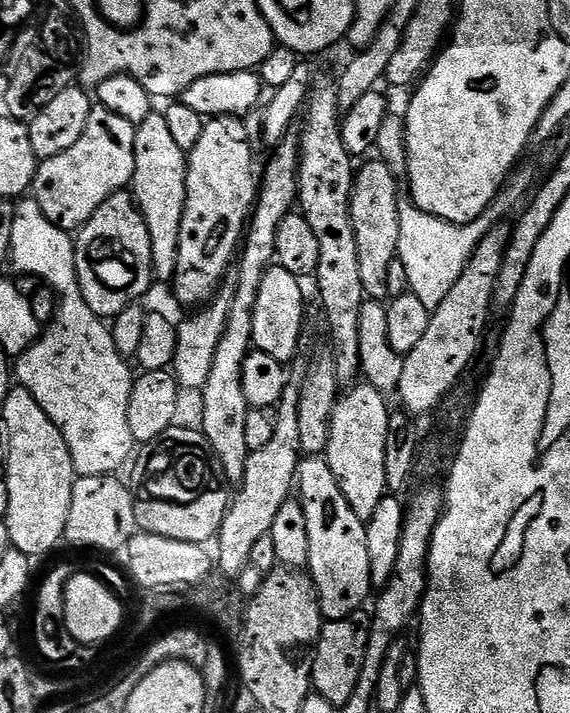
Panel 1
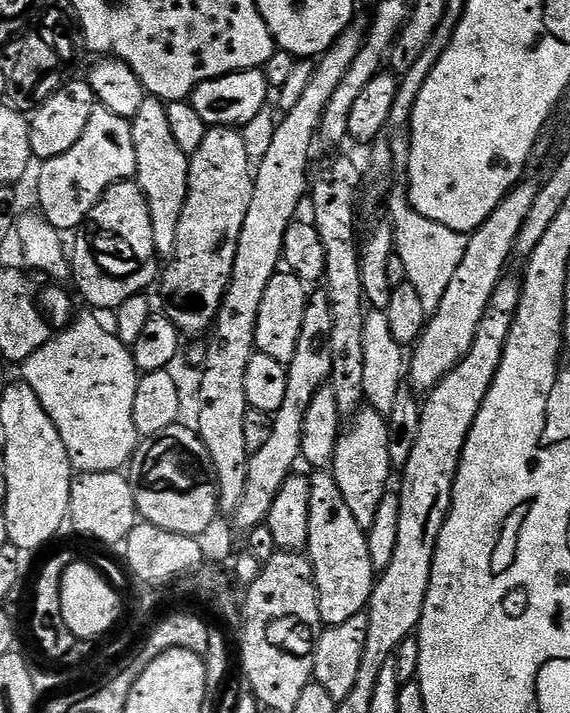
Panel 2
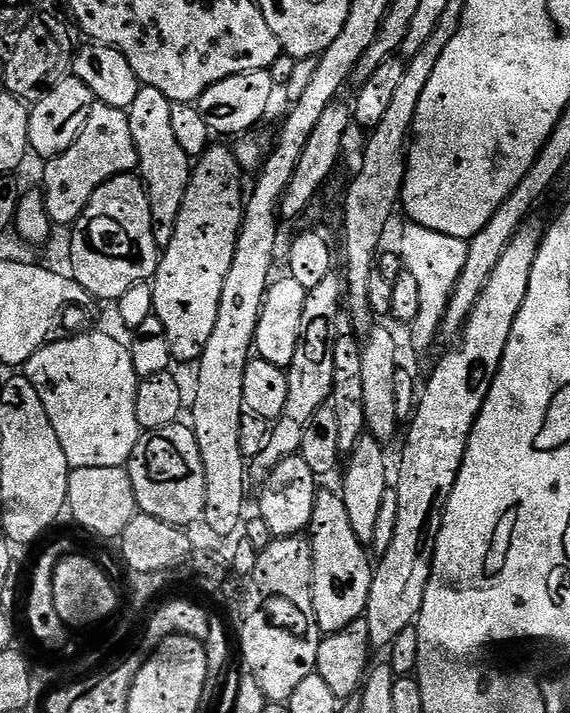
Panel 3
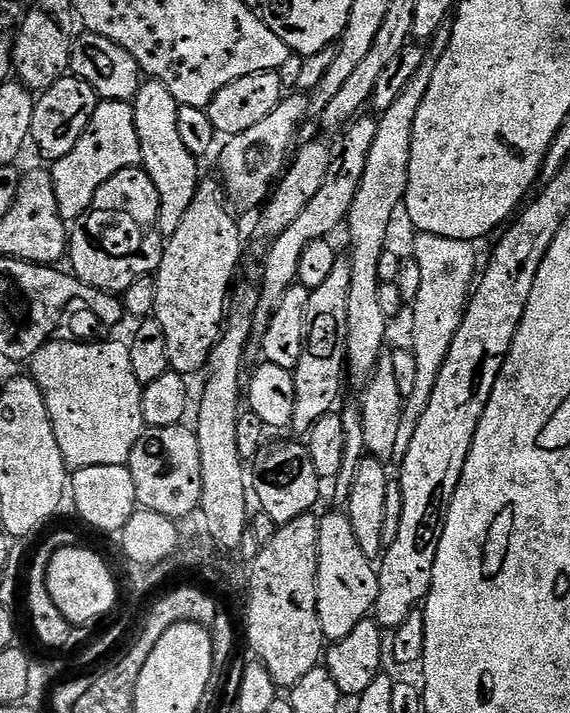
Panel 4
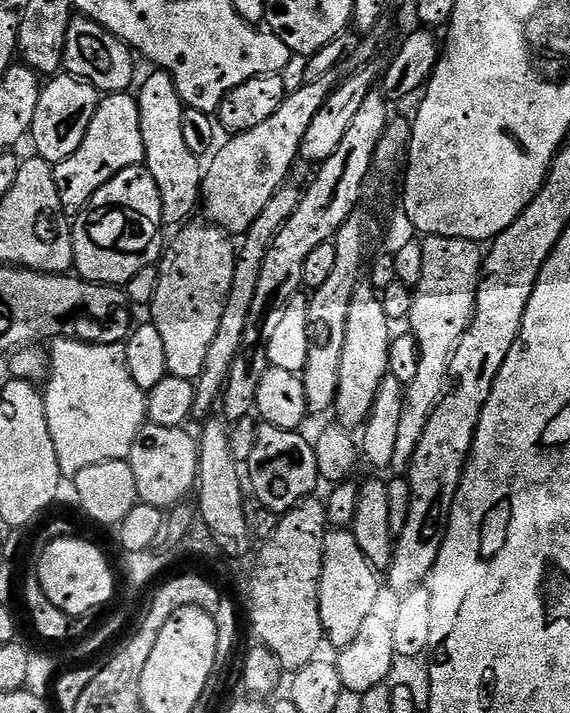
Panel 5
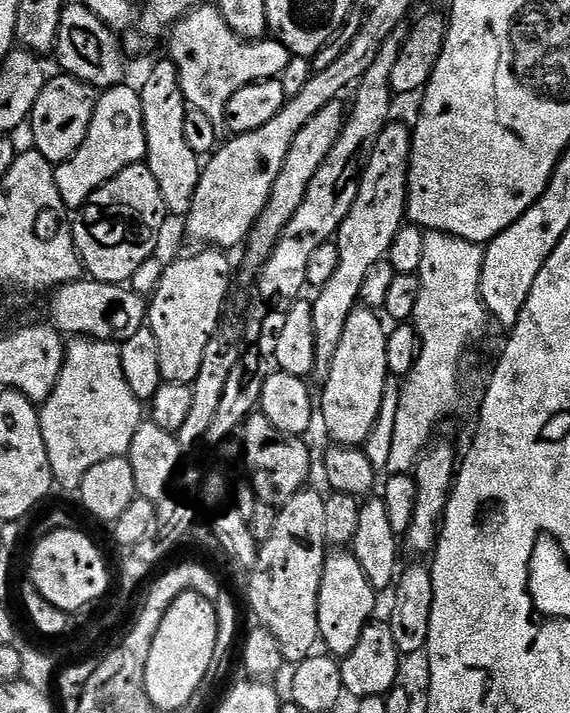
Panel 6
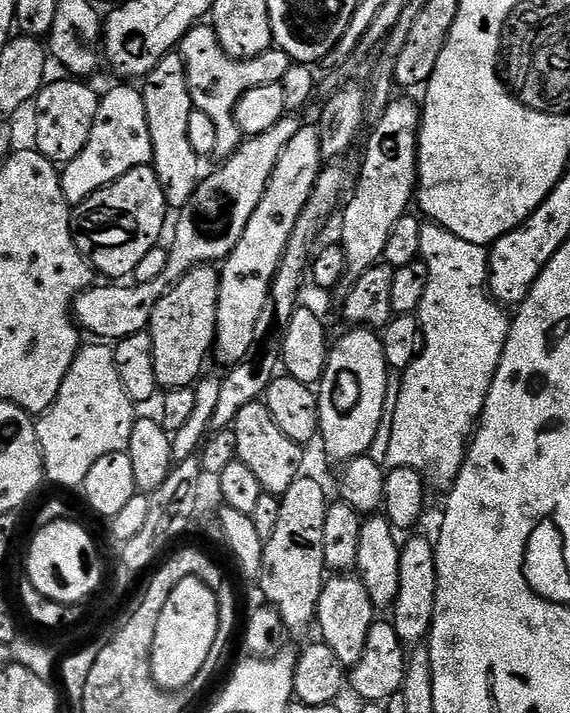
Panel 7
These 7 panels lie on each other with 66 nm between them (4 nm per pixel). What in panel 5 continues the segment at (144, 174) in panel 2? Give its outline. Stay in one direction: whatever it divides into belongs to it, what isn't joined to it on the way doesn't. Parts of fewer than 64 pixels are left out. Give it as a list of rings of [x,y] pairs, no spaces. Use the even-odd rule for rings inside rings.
[[[152,70],[141,82],[135,98],[142,122],[144,164],[154,174],[154,182],[158,182],[162,194],[162,218],[165,225],[183,225],[193,219],[192,211],[195,208],[197,211],[202,200],[202,160],[188,149],[182,138],[182,114],[186,105],[174,86],[174,78],[163,70]]]

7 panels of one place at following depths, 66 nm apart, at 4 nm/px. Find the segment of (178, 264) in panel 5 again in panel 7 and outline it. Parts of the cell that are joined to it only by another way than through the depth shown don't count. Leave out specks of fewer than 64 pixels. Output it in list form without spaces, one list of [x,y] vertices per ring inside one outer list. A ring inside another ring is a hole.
[[[201,266],[190,270],[169,290],[162,302],[154,306],[150,331],[154,342],[154,378],[158,378],[158,389],[191,388],[205,371],[204,363],[213,351],[216,342],[216,323],[218,322],[218,292],[220,273],[215,267]]]

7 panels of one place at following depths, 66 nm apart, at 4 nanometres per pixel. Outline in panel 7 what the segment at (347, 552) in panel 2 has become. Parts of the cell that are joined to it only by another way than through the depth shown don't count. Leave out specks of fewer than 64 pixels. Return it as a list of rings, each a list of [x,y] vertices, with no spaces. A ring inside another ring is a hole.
[[[336,574],[325,579],[314,624],[317,629],[320,627],[319,639],[334,650],[338,662],[342,662],[346,670],[351,670],[362,658],[362,652],[366,650],[366,634],[370,634],[370,626],[377,616],[377,609],[370,602],[370,594],[366,594],[366,586],[355,575]]]

